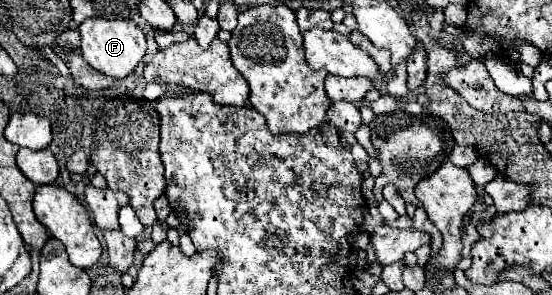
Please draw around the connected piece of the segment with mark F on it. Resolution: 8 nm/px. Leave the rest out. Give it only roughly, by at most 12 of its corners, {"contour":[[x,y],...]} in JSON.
{"contour":[[85,19],[85,61],[113,79],[141,63],[147,39],[131,19]]}

